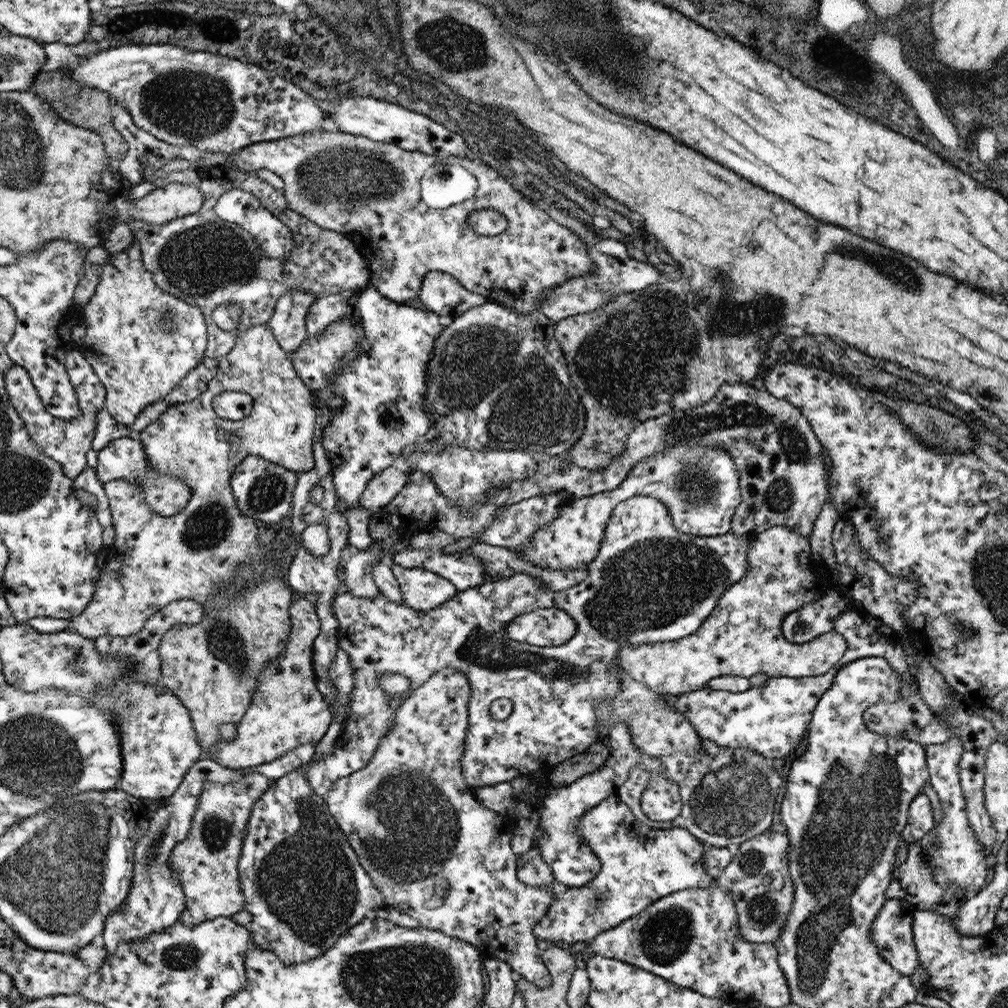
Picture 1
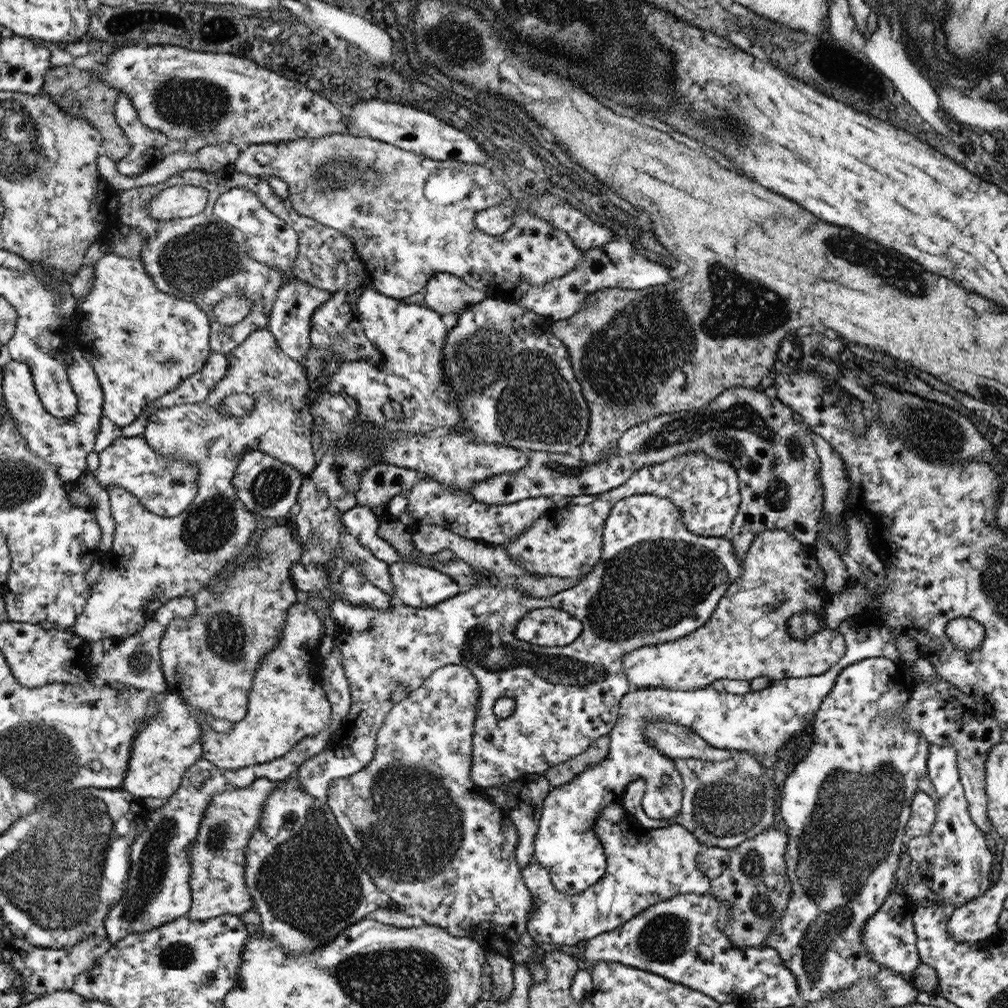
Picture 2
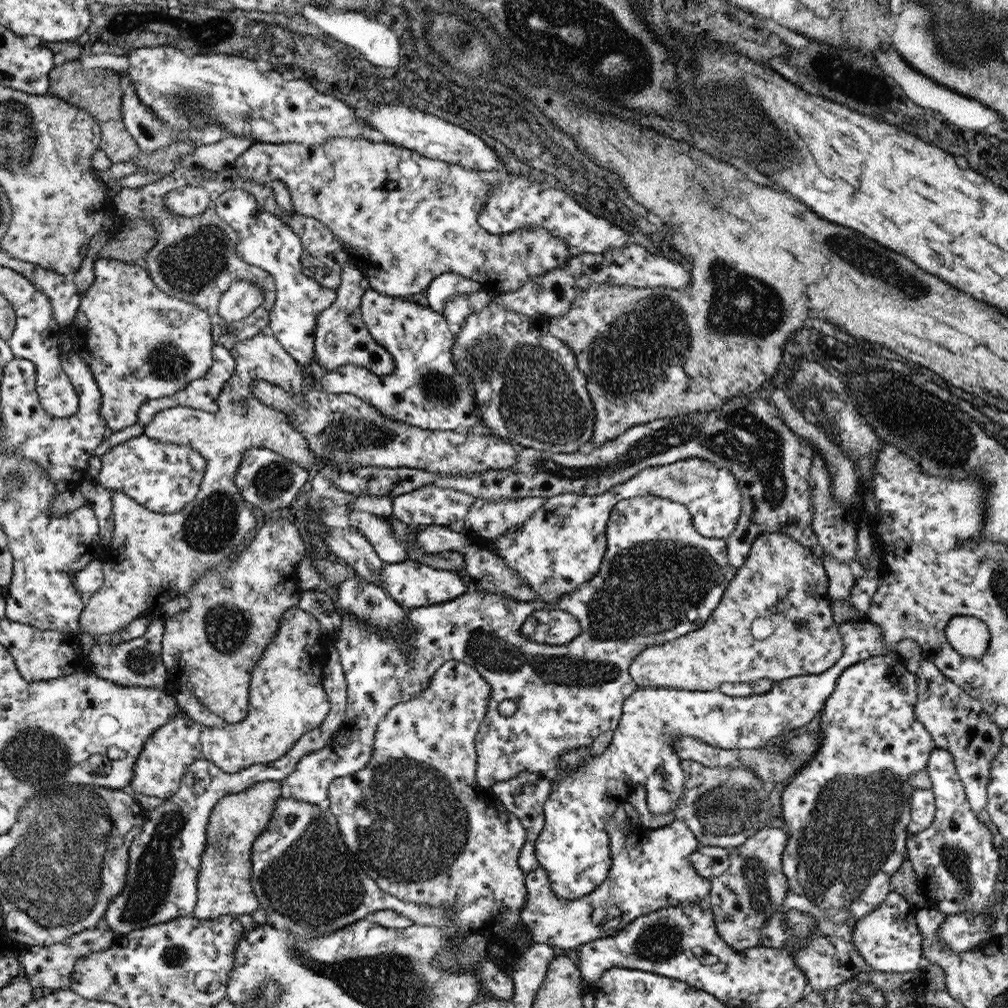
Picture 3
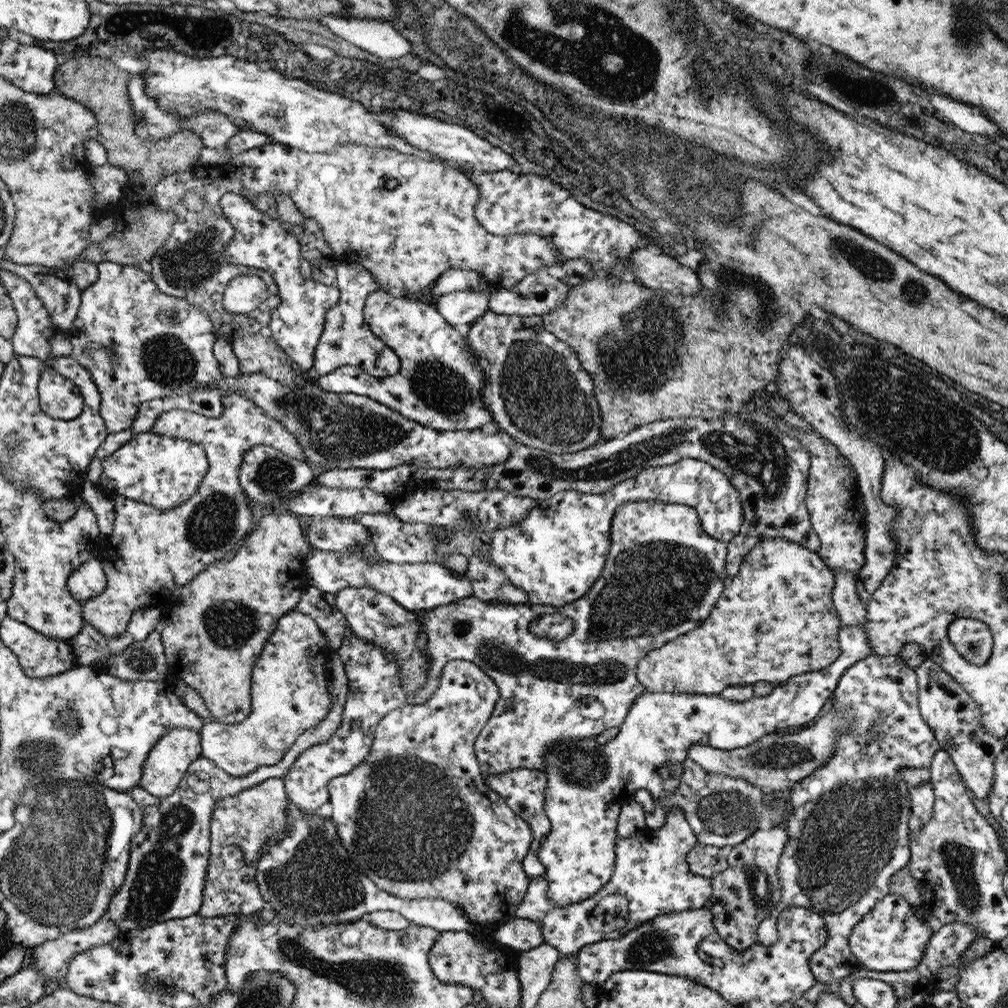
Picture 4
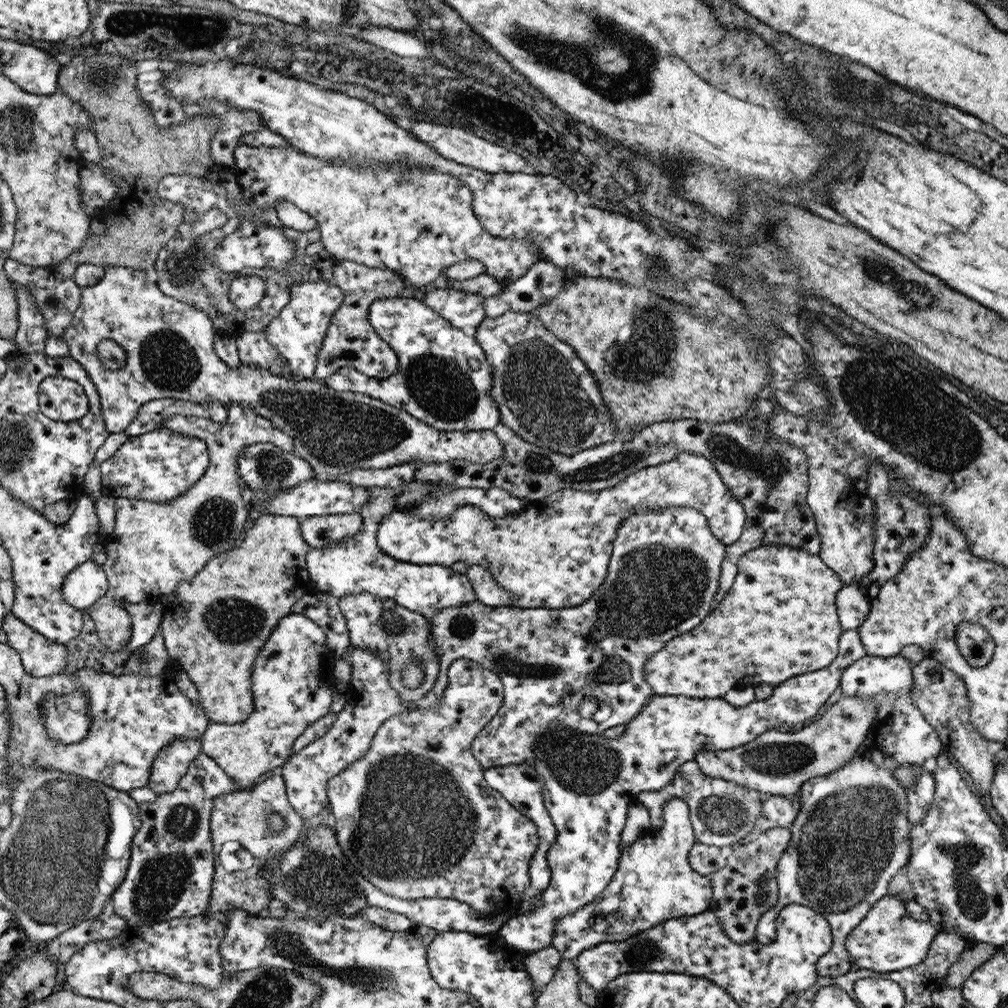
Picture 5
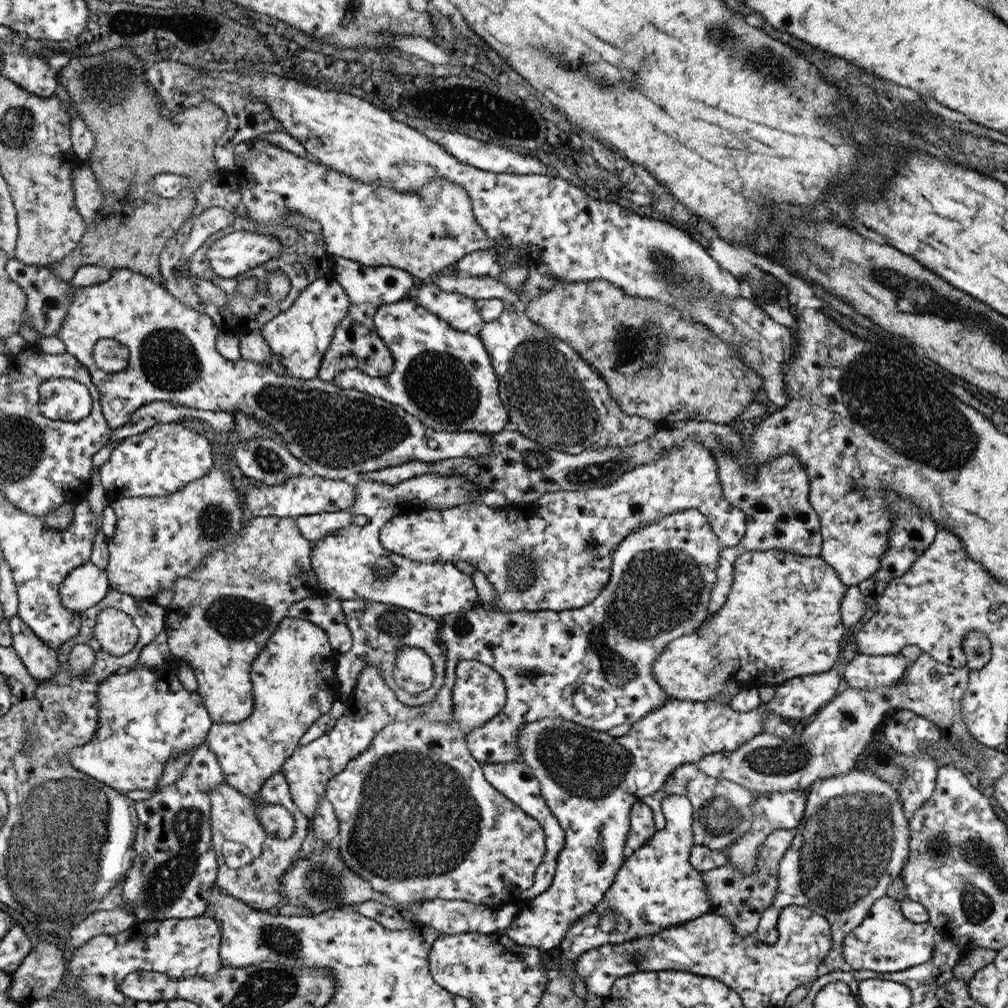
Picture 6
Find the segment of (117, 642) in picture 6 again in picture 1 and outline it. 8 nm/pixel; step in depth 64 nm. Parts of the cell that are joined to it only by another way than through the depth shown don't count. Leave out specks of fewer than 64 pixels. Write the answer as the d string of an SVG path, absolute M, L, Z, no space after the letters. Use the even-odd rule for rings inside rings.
M227 303L215 307L213 322L217 328L229 332L234 337L230 352L216 358L215 377L207 384L206 392L187 403L168 406L155 420L147 424L143 431L136 435L143 444L145 457L149 465L157 473L169 473L181 477L190 488L192 496L185 504L185 508L173 516L159 516L153 512L143 498L143 480L109 480L102 483L107 498L109 514L112 517L114 539L110 547L110 554L106 558L105 568L101 568L99 580L95 583L95 592L81 614L70 619L73 631L82 638L91 640L101 636L129 637L142 631L147 619L155 612L162 610L169 603L179 599L191 599L203 607L210 606L210 602L223 598L223 588L227 584L227 576L235 578L235 568L247 562L255 562L259 558L269 560L277 556L285 557L292 552L283 546L267 548L257 542L255 538L255 522L243 513L239 513L236 498L230 489L230 479L234 468L246 456L259 456L269 462L281 465L285 469L295 472L307 472L313 468L313 452L311 452L311 438L313 438L313 406L311 406L311 392L300 380L292 365L290 357L283 352L281 345L275 340L274 334L266 325L251 326L240 329L239 316L241 307L235 303ZM223 392L241 392L251 396L251 410L246 418L230 422L213 413L211 401Z

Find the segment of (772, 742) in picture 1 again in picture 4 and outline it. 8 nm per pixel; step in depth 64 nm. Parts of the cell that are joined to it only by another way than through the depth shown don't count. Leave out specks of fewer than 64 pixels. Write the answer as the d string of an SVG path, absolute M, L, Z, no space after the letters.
M840 626L838 646L840 653L827 667L818 671L801 673L781 684L775 685L767 696L752 696L745 702L729 702L723 700L720 694L687 694L687 692L643 692L635 696L629 706L627 716L619 726L619 732L605 744L599 745L594 737L559 741L559 745L551 746L543 755L543 770L547 780L543 812L549 819L549 834L544 837L538 851L538 858L546 871L546 900L555 907L569 907L573 904L588 900L594 896L612 876L615 863L615 844L617 814L619 808L630 800L635 792L644 792L653 800L665 799L677 789L680 763L685 759L687 746L701 744L731 750L746 747L755 740L769 733L793 731L803 728L813 720L825 700L832 696L835 686L843 671L858 660L873 653L868 648L865 638L865 628L859 626Z

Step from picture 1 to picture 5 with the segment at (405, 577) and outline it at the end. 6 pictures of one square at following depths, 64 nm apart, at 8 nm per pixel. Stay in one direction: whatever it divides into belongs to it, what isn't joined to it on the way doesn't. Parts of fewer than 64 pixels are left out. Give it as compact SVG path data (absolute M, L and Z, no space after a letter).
M407 481L394 488L366 488L366 502L359 507L359 514L363 518L363 527L353 535L327 547L310 547L306 555L306 568L316 590L334 596L336 599L343 596L353 596L367 592L381 600L391 600L399 606L416 612L426 618L443 608L459 608L467 606L475 599L472 585L465 574L453 571L451 566L411 564L399 561L379 551L375 543L377 524L385 514L391 512L407 512L409 508L424 499L439 497L445 492L457 490L440 487L433 481Z

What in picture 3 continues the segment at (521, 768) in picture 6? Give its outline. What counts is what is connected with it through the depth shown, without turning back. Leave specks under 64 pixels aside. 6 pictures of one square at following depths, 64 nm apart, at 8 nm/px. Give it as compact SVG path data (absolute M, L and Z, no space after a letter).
M521 771L513 777L493 783L490 789L493 794L498 798L498 801L511 813L514 818L521 822L523 828L525 828L525 843L521 848L518 855L518 868L523 874L534 872L538 867L537 860L535 859L534 843L537 836L541 833L541 828L543 828L543 811L541 810L543 806L543 801L547 798L551 788L550 780L547 775L542 773L534 773Z

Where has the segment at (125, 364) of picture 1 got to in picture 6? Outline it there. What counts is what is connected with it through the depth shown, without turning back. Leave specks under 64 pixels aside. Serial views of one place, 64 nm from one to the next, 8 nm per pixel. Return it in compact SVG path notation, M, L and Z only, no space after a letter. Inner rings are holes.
M127 268L109 269L109 280L88 287L74 287L71 307L61 321L56 337L63 342L65 351L78 357L90 370L93 384L101 394L101 409L112 430L127 423L143 404L153 400L171 400L195 410L240 413L260 421L275 435L274 440L285 442L289 452L306 465L307 472L331 480L352 480L359 472L375 472L409 461L424 463L455 457L483 457L493 447L490 434L433 431L426 428L399 405L394 405L365 392L342 390L332 380L319 378L302 380L284 374L276 375L267 365L249 360L226 360L218 353L219 328L213 320L177 300L150 277ZM99 339L119 341L129 351L129 363L120 372L105 373L92 362L91 352Z

